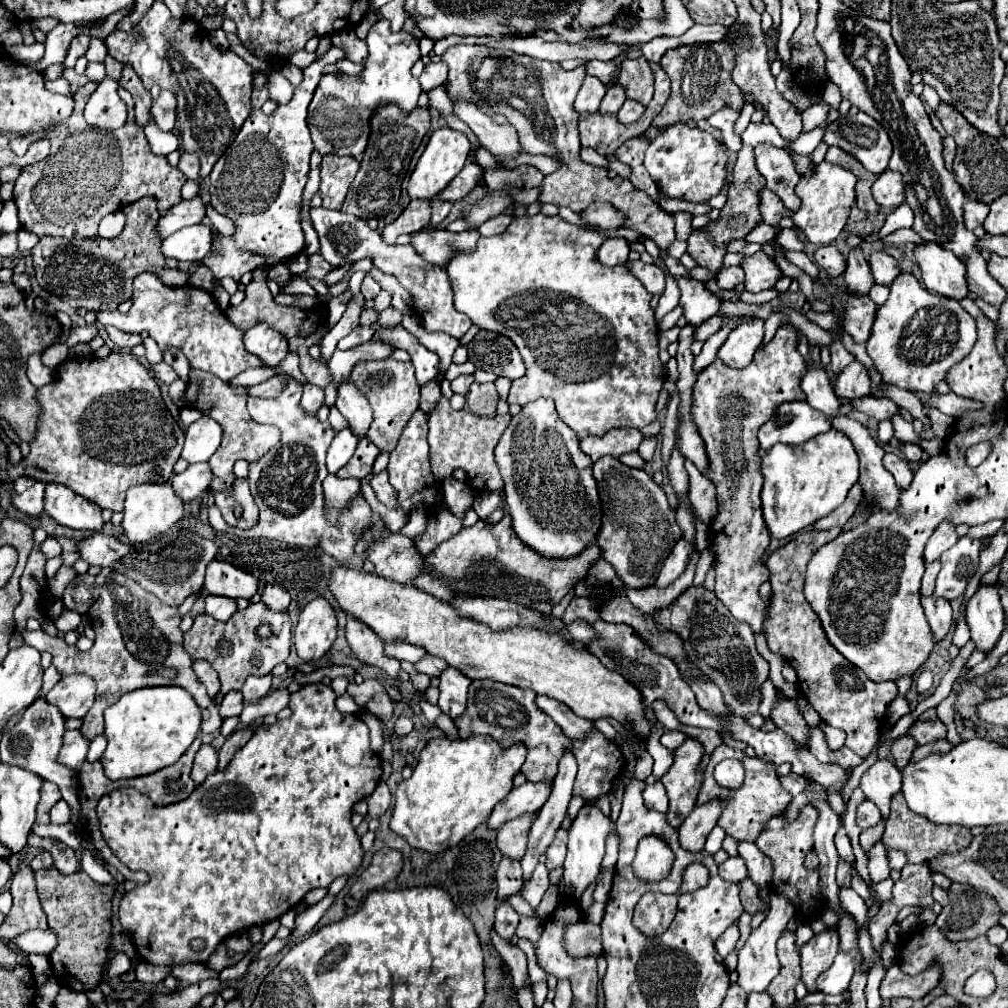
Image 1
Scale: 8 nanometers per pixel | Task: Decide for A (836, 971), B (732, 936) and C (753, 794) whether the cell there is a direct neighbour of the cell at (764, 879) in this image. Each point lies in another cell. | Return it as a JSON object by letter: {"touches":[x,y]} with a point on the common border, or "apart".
{"A":"apart","B":"apart","C":{"touches":[747,841]}}

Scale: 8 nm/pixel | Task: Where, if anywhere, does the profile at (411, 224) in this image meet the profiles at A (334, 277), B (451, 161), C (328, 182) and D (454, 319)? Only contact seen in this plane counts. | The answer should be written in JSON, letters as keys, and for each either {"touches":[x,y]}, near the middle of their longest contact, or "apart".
{"A":"apart","B":{"touches":[421,198]},"C":"apart","D":{"touches":[386,242]}}

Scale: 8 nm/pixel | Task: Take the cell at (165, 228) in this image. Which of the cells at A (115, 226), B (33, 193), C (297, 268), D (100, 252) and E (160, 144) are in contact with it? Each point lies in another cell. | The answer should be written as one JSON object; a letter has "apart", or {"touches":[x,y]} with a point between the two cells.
{"A":"apart","B":{"touches":[171,208]},"C":"apart","D":{"touches":[157,229]},"E":"apart"}

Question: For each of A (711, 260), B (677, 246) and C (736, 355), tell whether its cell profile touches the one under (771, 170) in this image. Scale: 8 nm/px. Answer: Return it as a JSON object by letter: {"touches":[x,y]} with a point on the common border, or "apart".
{"A":{"touches":[757,170]},"B":"apart","C":"apart"}

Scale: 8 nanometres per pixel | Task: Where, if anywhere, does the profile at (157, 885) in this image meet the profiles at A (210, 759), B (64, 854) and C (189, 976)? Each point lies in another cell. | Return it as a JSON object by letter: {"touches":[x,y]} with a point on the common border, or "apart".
{"A":{"touches":[206,778]},"B":"apart","C":{"touches":[187,962]}}

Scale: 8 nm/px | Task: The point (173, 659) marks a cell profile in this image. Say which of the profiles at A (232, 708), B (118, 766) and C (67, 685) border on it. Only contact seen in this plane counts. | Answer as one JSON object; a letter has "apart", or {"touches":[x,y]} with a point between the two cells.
{"A":{"touches":[219,712]},"B":{"touches":[192,698]},"C":{"touches":[95,687]}}

